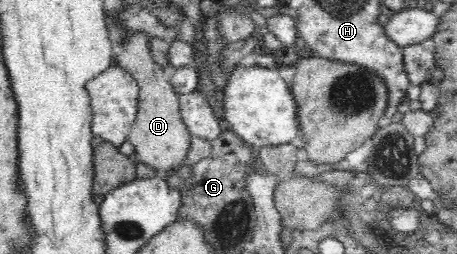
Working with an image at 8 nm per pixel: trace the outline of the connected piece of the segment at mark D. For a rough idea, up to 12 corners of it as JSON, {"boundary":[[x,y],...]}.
{"boundary":[[145,32],[113,63],[139,86],[128,135],[133,159],[166,177],[186,164],[193,137],[170,73]]}

